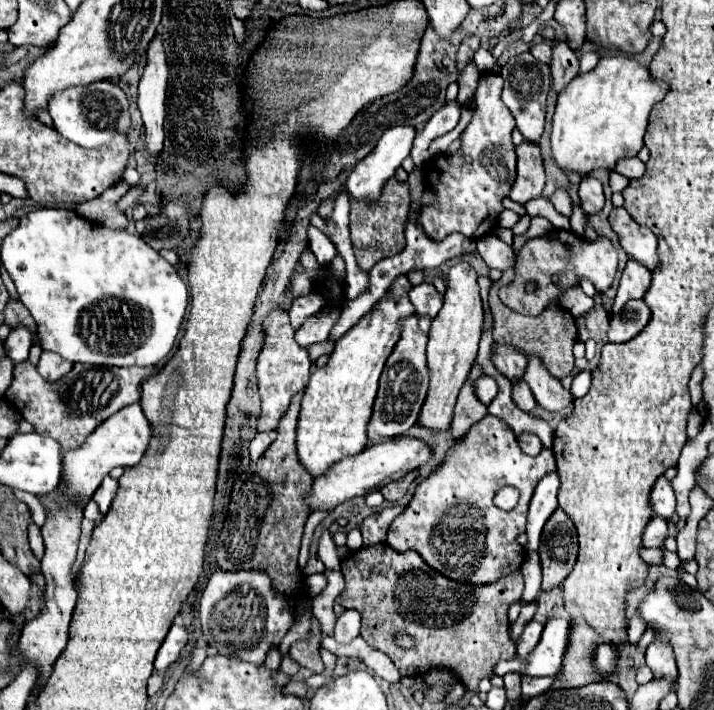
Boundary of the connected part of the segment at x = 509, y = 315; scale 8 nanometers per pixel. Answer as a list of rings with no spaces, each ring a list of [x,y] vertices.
[[[509,268],[507,272],[503,272],[501,280],[493,282],[491,284],[491,290],[489,290],[489,308],[491,308],[491,314],[493,314],[493,338],[495,342],[501,342],[501,344],[513,344],[517,348],[521,348],[527,356],[541,356],[547,370],[555,376],[555,378],[563,378],[567,374],[571,374],[573,370],[573,364],[575,364],[575,358],[573,358],[573,344],[577,342],[577,326],[575,326],[575,318],[571,316],[569,310],[565,310],[563,306],[559,304],[549,304],[543,314],[539,316],[523,316],[519,312],[513,312],[511,308],[503,306],[497,292],[501,286],[507,286],[509,282],[513,280],[513,268]]]

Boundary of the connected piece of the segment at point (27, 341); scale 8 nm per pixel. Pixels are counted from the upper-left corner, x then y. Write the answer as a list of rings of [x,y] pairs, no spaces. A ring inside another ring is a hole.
[[[19,326],[19,328],[11,330],[9,338],[5,340],[5,352],[7,352],[7,356],[11,356],[13,364],[19,364],[19,362],[27,360],[31,344],[33,344],[31,332],[25,326]]]

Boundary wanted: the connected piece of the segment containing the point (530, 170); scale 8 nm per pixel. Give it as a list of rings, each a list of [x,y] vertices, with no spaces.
[[[523,142],[517,146],[517,180],[509,194],[511,200],[525,204],[533,198],[539,198],[545,186],[543,158],[537,144]]]

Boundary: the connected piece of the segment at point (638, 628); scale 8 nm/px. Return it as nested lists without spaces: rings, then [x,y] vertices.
[[[635,614],[631,620],[629,620],[629,642],[631,644],[637,644],[639,640],[641,640],[641,636],[643,636],[643,632],[645,632],[645,622],[643,622],[643,618],[639,616],[639,614]]]

